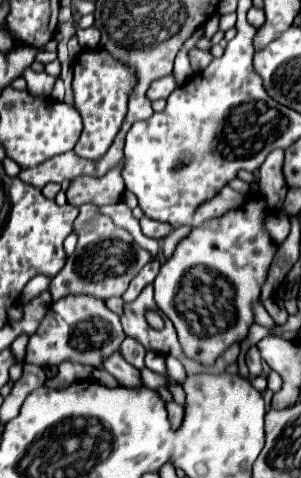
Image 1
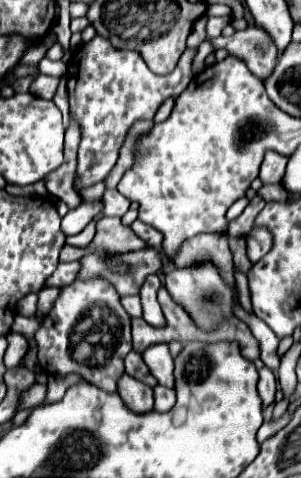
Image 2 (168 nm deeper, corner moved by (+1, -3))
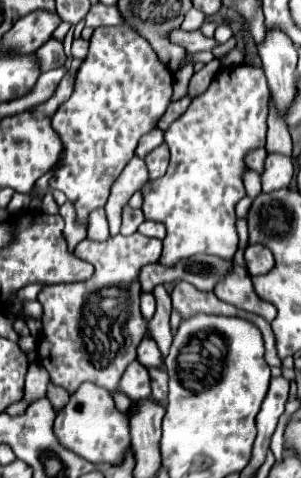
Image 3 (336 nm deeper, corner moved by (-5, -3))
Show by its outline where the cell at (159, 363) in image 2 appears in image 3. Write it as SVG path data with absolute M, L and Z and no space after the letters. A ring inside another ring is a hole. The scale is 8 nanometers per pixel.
M142 339L142 343L138 345L138 361L144 367L160 367L160 369L164 369L162 353L160 353L158 345L152 339Z

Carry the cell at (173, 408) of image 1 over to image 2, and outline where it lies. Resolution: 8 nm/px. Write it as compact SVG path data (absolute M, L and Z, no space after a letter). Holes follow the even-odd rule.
M156 385L154 387L154 397L156 397L156 405L154 405L156 411L170 411L172 405L176 403L176 393L170 387Z

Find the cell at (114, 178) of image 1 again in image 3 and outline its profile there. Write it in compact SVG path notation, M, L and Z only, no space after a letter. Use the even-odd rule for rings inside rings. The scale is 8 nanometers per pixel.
M132 157L132 161L124 167L120 177L112 185L108 203L104 208L108 223L110 223L110 235L120 233L123 207L129 202L132 195L140 189L140 185L148 180L148 171L147 167L144 167L144 161L138 157Z

